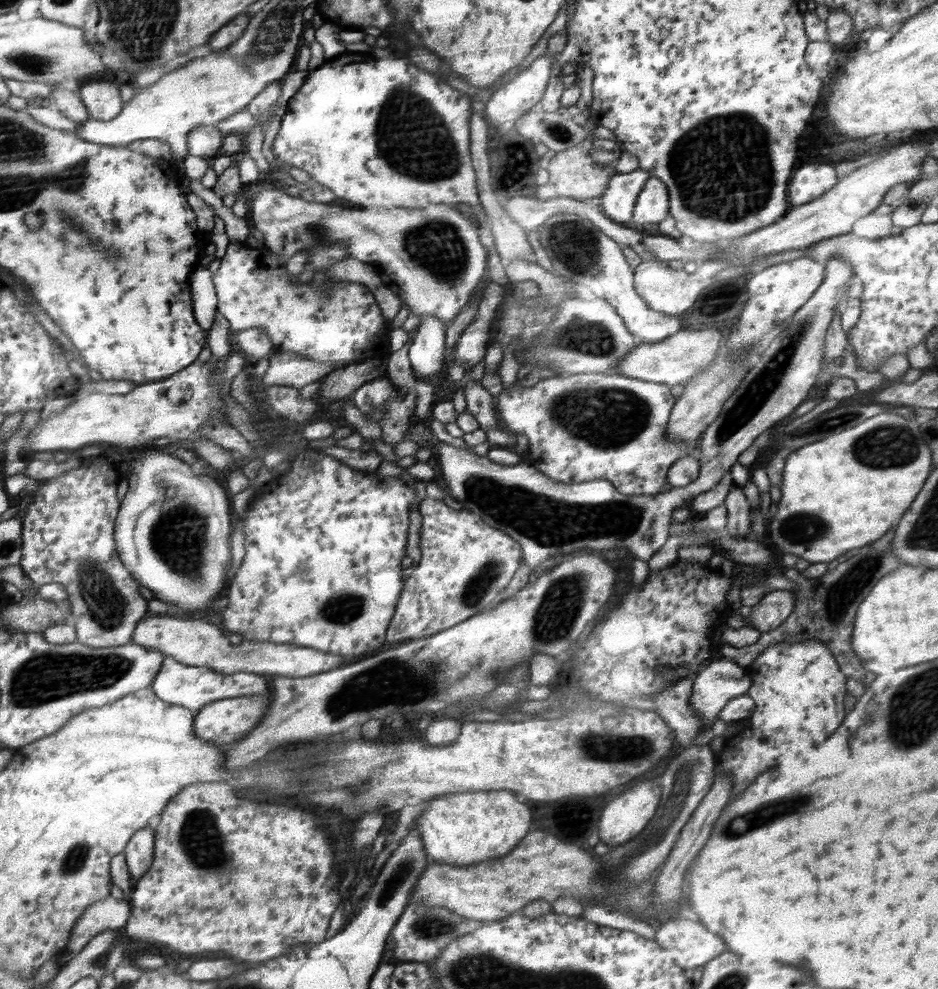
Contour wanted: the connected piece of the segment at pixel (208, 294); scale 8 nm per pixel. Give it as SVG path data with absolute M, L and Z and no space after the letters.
M199 266L191 279L197 319L202 328L209 332L214 327L219 313L219 294L215 273L215 266Z

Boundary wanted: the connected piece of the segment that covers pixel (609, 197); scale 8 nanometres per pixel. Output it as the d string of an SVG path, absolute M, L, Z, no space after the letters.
M640 168L628 173L617 173L610 178L607 190L602 195L603 211L614 222L624 222L633 218L633 210L638 201L640 191L651 177L649 171Z

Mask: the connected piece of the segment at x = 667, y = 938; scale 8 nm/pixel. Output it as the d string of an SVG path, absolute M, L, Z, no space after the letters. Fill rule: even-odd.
M683 914L681 918L659 924L654 939L654 942L660 948L664 948L664 950L669 952L676 963L688 970L710 962L710 960L726 950L726 946L722 944L722 940L718 940L716 934L706 930L706 927L702 928L703 924L701 922L694 922L694 920L694 917Z

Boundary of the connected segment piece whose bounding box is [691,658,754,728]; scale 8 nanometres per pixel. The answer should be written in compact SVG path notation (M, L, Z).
M719 658L703 666L693 679L694 691L691 692L691 705L703 720L704 728L711 728L730 700L749 692L753 683L753 678L746 674L745 668L733 660Z

